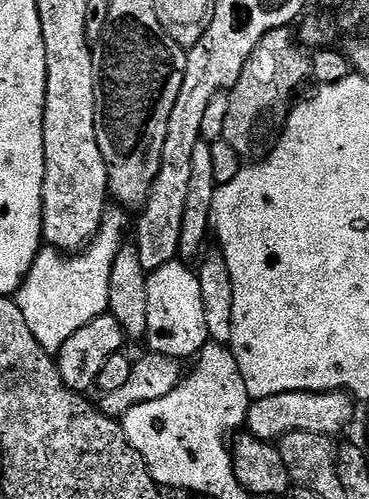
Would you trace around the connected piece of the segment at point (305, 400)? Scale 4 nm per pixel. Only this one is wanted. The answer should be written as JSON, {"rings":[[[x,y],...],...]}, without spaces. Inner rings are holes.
{"rings":[[[343,391],[275,393],[275,397],[263,397],[250,402],[245,427],[248,434],[268,441],[280,441],[284,435],[292,431],[337,437],[337,434],[352,421],[353,406],[353,396]]]}

